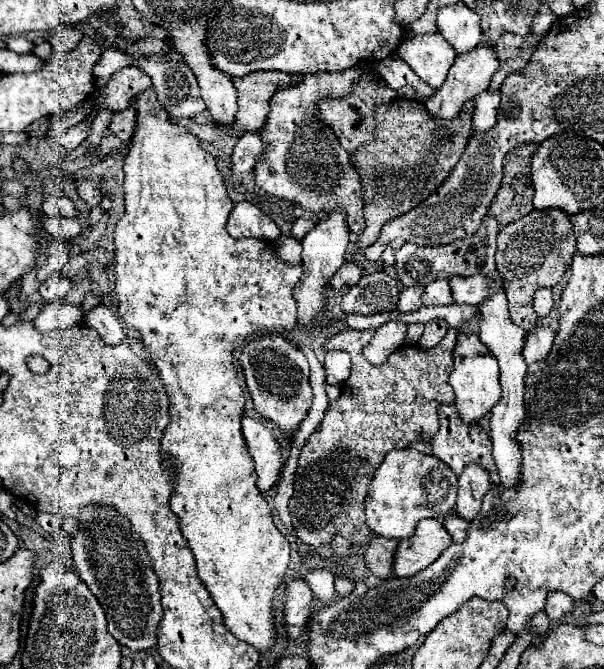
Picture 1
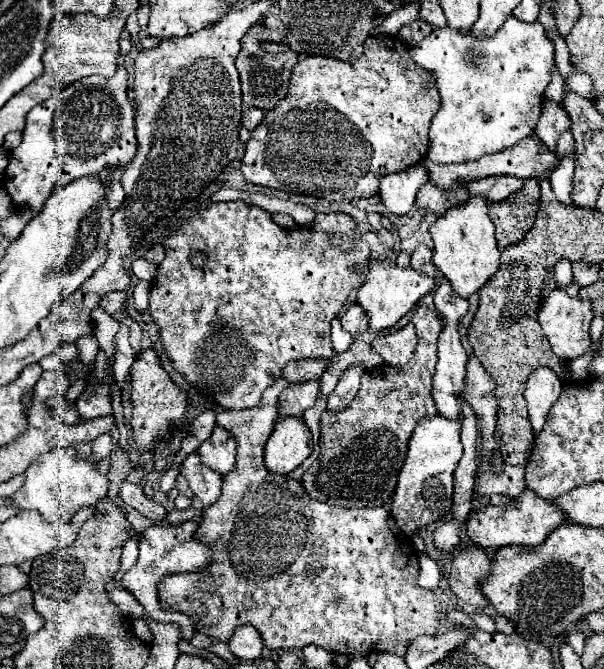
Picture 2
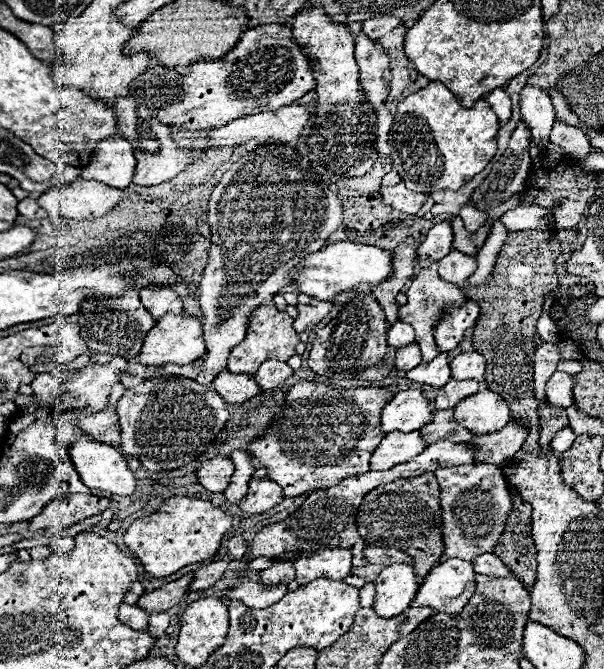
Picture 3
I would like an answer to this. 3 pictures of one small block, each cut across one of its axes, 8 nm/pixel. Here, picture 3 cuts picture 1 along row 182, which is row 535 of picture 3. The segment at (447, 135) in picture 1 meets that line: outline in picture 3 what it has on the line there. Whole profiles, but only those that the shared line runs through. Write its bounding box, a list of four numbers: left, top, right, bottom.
[356,474,442,576]

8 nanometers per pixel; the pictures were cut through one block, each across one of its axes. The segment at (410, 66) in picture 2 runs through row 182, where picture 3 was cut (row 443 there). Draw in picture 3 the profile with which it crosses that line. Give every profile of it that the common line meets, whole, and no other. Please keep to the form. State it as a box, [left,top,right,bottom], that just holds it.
[250,382,390,498]

